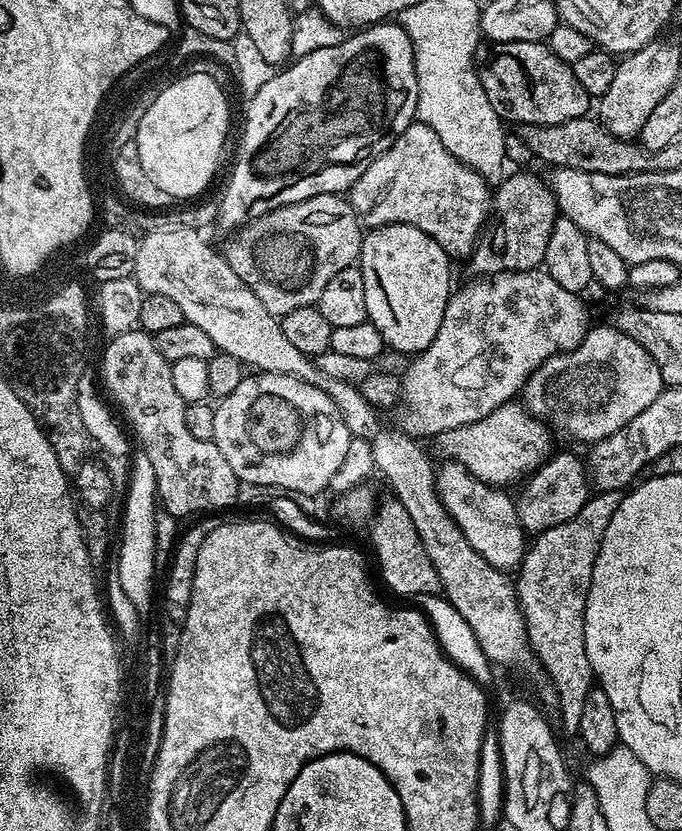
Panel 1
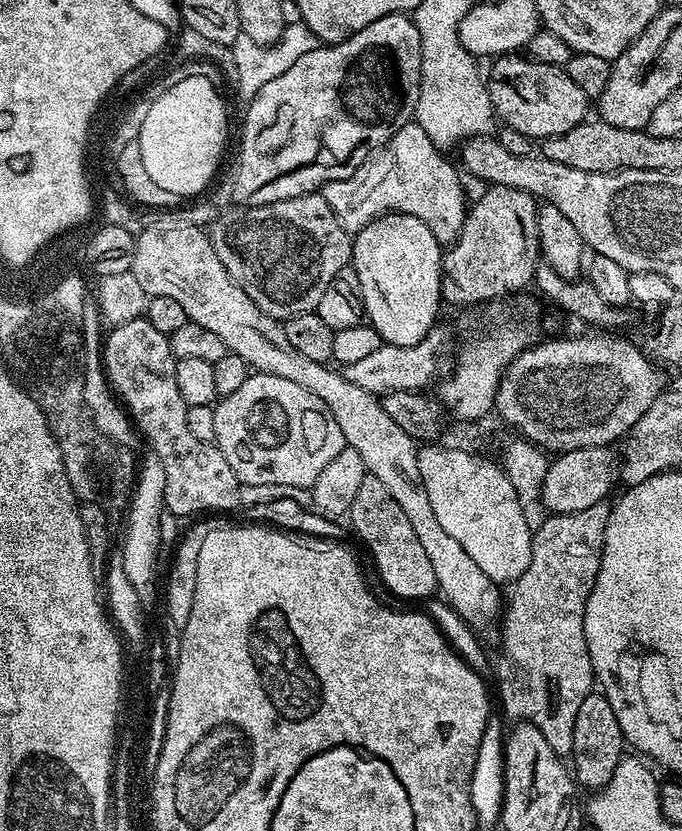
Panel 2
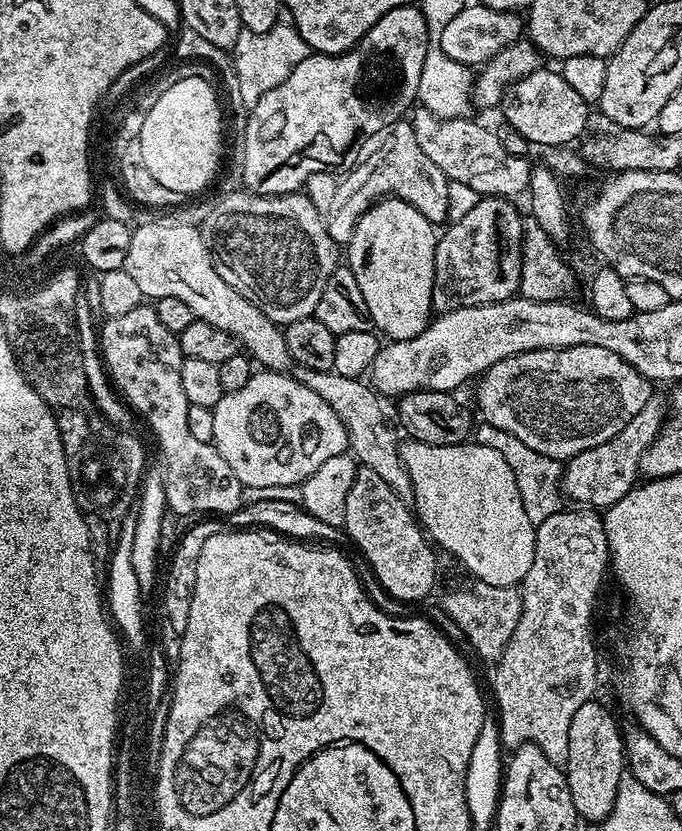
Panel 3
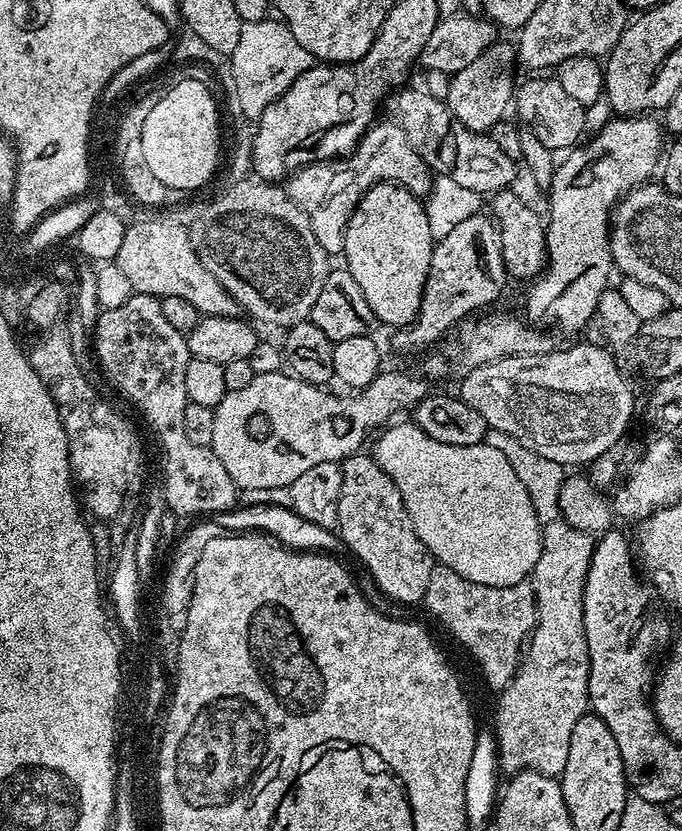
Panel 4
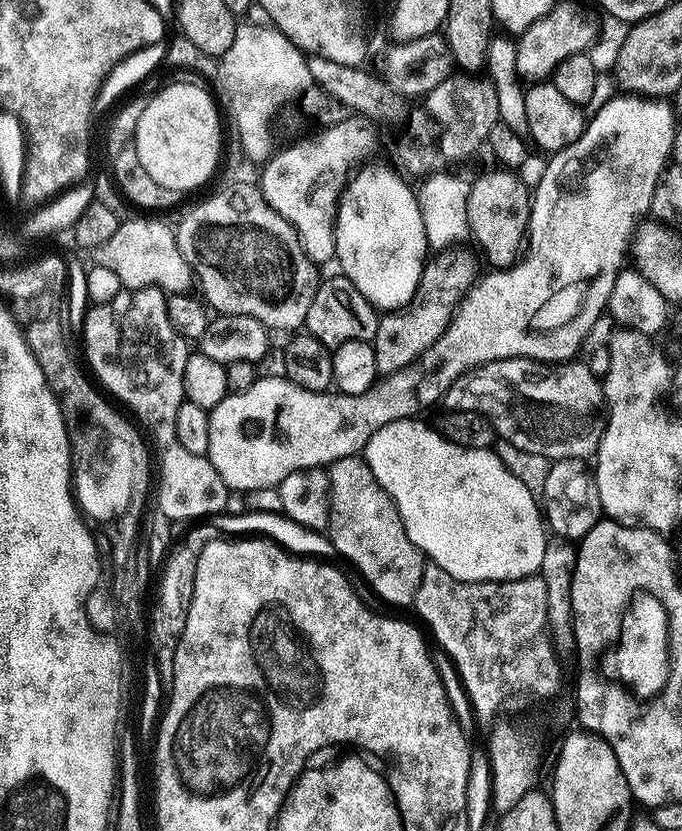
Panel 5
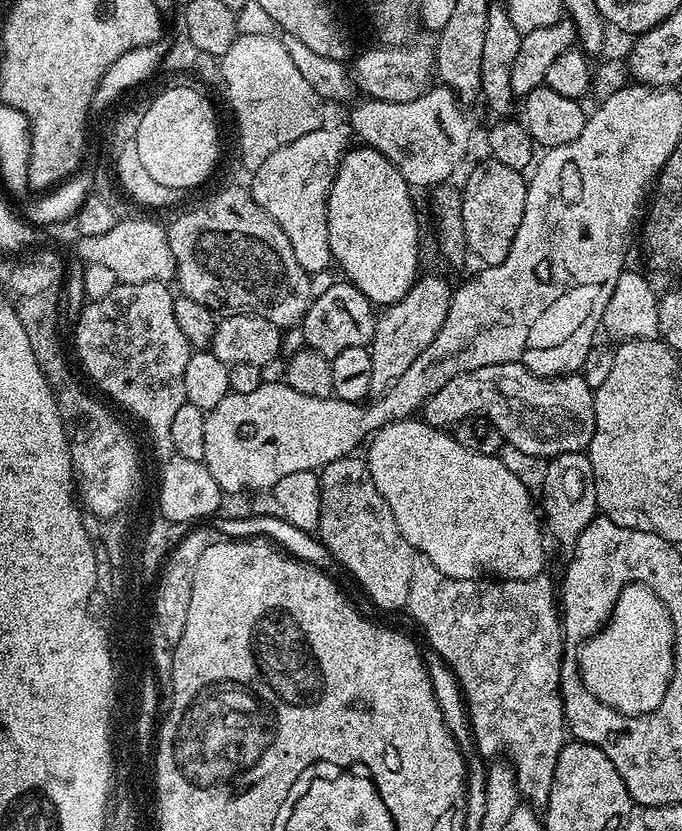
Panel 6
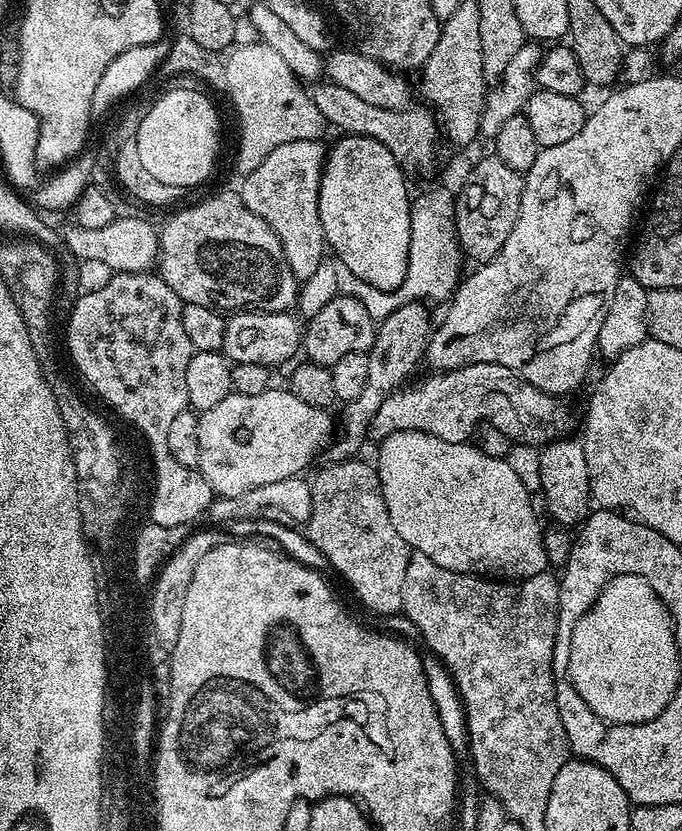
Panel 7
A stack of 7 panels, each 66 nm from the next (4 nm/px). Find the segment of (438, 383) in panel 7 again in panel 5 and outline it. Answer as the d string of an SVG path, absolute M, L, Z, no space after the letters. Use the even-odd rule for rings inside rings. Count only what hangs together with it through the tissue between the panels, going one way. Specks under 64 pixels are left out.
M512 356L509 360L491 360L489 364L473 368L468 375L458 377L445 394L442 404L448 410L483 412L496 429L499 439L512 442L514 446L531 454L544 455L551 462L592 458L597 453L606 423L602 415L606 408L604 385L599 375L596 377L586 365L576 363L547 364L542 360L527 360L521 356Z

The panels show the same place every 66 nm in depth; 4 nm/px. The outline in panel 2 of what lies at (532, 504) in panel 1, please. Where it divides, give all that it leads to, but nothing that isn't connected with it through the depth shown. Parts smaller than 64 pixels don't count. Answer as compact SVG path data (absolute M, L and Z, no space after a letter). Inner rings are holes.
M611 447L583 448L559 453L549 463L545 481L541 484L542 503L549 513L561 516L586 510L595 504L603 504L609 498L612 483L618 480L618 456Z

